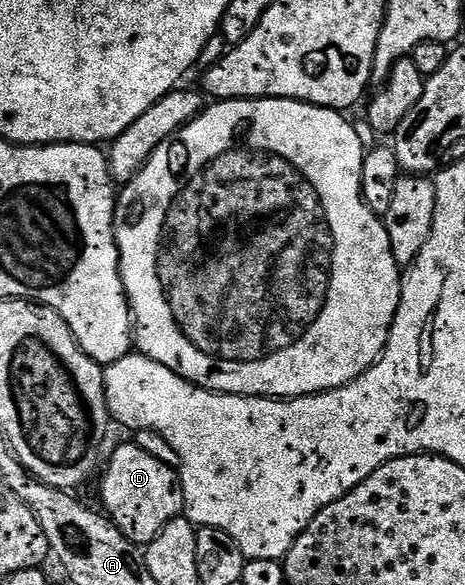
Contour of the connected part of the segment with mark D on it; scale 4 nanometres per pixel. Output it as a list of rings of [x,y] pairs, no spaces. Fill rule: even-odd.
[[[134,441],[122,443],[112,451],[109,452],[106,473],[102,477],[101,506],[111,521],[122,530],[124,537],[139,545],[151,543],[164,529],[164,525],[168,525],[168,521],[183,514],[179,472],[164,461],[156,461],[152,453],[144,453],[144,449],[140,449]]]

